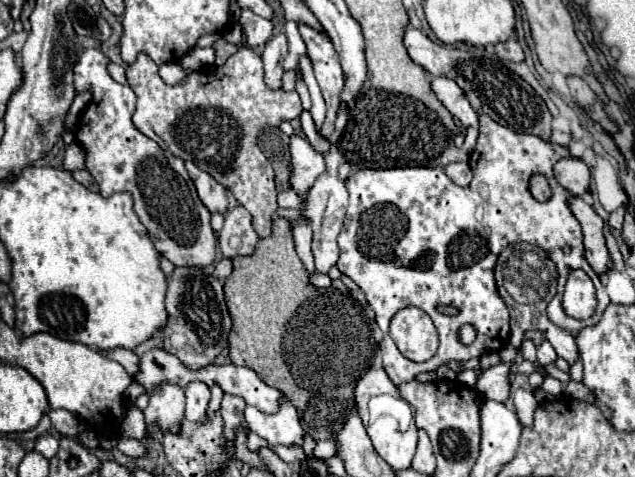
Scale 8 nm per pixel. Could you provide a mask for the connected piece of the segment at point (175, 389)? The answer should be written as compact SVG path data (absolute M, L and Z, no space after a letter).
M162 382L150 396L150 404L144 410L148 432L154 434L160 430L180 430L180 422L184 420L184 388L178 384Z

